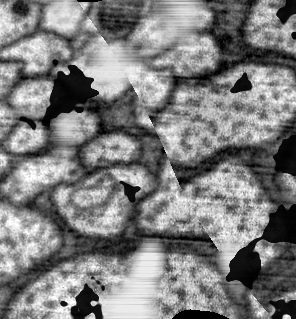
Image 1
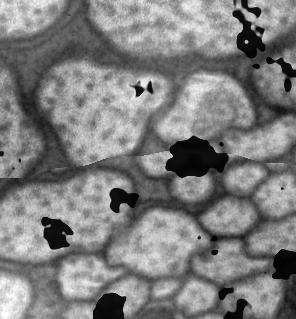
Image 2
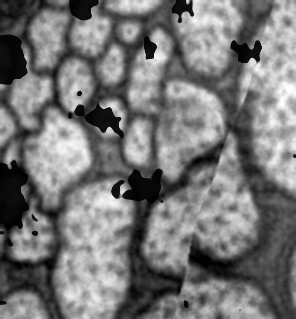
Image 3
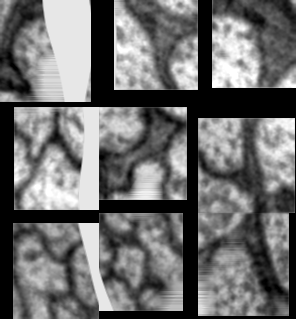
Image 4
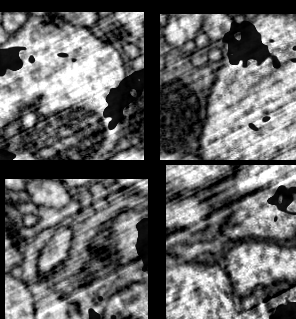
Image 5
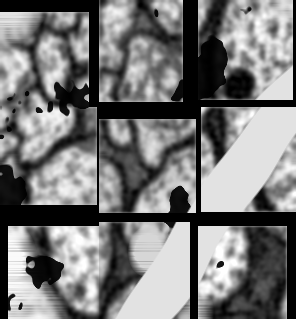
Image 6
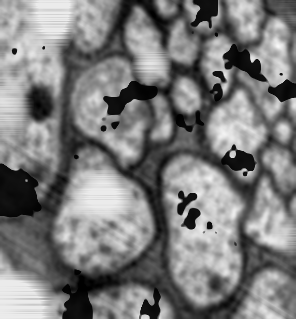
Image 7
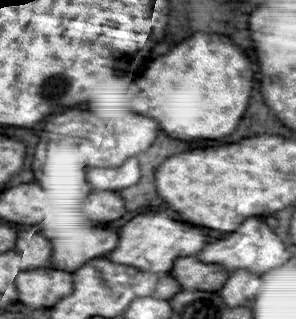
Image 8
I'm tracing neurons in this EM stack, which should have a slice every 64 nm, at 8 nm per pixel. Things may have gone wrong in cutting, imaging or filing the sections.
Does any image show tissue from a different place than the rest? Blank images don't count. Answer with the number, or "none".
5

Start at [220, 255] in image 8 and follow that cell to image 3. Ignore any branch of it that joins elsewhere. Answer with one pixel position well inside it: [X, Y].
[32, 240]

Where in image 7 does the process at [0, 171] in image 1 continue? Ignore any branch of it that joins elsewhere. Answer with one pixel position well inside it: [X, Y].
[165, 6]

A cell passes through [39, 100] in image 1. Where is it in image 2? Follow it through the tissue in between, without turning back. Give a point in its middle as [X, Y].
[233, 215]

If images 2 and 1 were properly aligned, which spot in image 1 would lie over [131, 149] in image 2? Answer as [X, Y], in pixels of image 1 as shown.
[188, 182]

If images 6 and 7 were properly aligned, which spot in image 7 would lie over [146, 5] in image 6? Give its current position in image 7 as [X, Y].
[114, 27]

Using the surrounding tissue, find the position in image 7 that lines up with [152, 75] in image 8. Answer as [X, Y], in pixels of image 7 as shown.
[77, 181]

